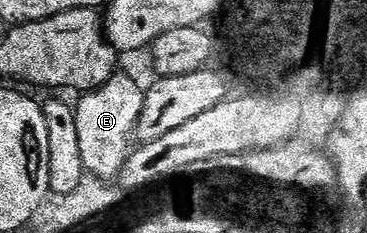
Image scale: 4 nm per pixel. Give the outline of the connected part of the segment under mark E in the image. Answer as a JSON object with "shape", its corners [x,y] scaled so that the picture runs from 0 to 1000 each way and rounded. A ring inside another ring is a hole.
{"shape":[[[319,309],[286,365],[234,391],[204,455],[210,584],[221,601],[221,687],[240,751],[322,768],[332,712],[362,644],[360,592],[384,498],[395,386],[346,318]]]}

